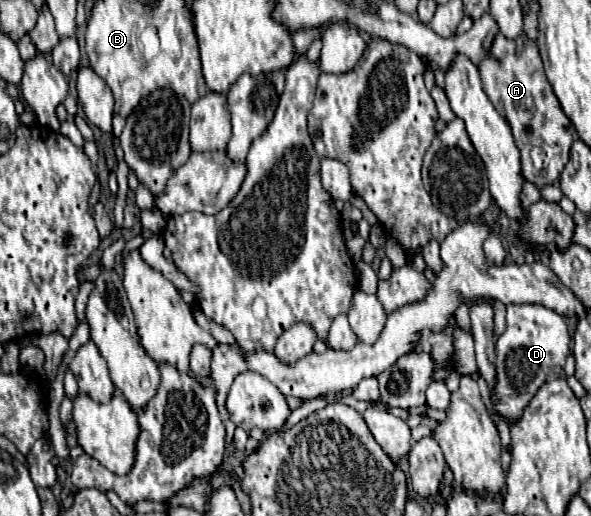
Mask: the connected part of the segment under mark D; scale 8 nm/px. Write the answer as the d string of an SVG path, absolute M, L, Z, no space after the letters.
M540 304L508 306L506 332L496 340L496 370L498 384L492 392L496 410L514 422L520 418L524 406L538 392L538 388L552 378L564 376L564 362L570 354L570 334L564 318Z

